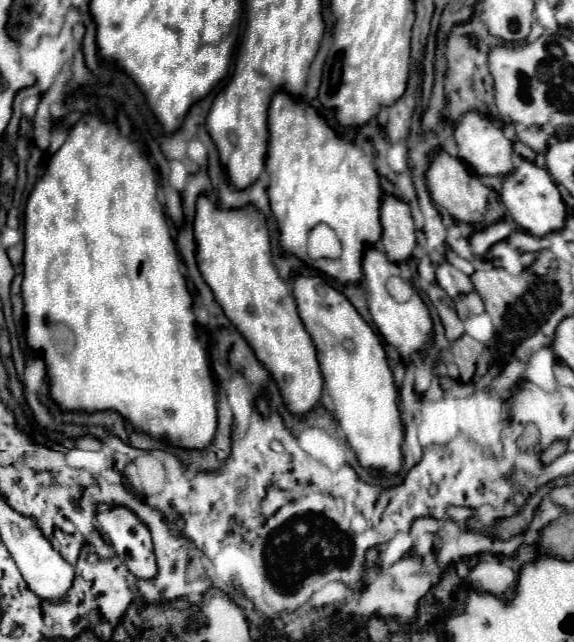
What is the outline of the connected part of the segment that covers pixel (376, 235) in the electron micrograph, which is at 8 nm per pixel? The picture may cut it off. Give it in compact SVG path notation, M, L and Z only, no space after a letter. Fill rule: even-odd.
M277 92L269 106L269 148L267 148L267 174L269 174L269 202L273 216L279 226L279 244L285 256L297 256L307 266L327 274L337 282L353 282L359 284L361 260L367 246L373 246L381 240L381 222L379 222L379 206L381 206L381 186L379 176L373 168L373 146L371 142L353 144L345 142L331 130L319 112L311 104L303 104L299 98L293 98L285 92ZM325 222L331 226L343 246L343 254L337 260L311 260L307 256L307 236L313 226Z

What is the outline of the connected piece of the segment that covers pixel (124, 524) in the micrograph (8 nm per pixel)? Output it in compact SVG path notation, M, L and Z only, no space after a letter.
M99 504L97 522L103 534L107 534L111 546L115 548L117 556L125 562L129 572L139 580L153 580L157 576L157 564L153 554L153 542L149 528L129 510L129 508L109 508L107 504Z

